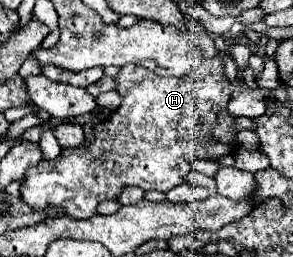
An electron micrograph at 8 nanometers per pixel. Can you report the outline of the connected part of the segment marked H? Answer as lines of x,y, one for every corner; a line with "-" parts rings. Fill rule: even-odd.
204,59
200,67
192,69
184,77
160,77
138,65
124,65
116,75
116,91
122,95
122,105
106,119
94,125
94,141
80,143
72,149
46,161
42,159
36,167
26,169
20,195
32,209
60,207
64,215
72,219
90,219
96,215
96,207
106,199
118,199
124,187
140,187
142,191
162,191
180,185
188,175
188,163
192,159
218,159
234,153
236,149
236,117
228,113
232,99
232,83
224,75
222,59

